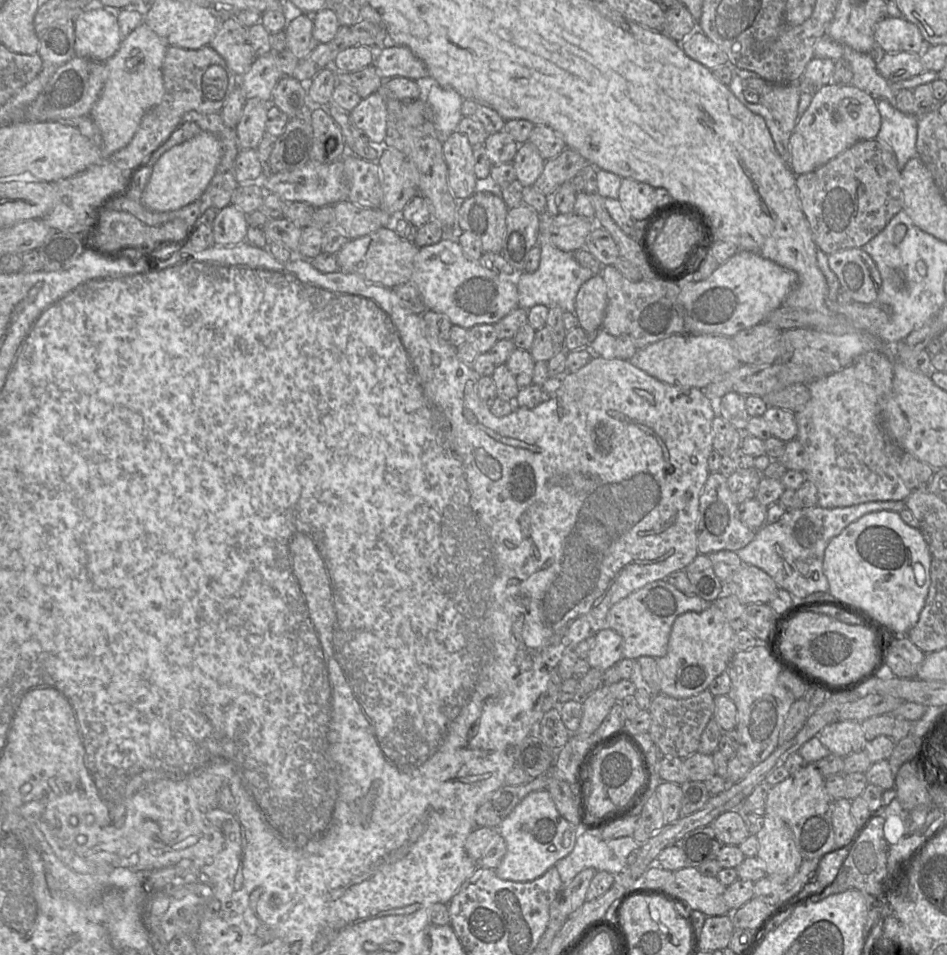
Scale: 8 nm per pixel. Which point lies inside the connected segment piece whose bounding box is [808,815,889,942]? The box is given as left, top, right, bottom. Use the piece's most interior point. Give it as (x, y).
(865, 868)

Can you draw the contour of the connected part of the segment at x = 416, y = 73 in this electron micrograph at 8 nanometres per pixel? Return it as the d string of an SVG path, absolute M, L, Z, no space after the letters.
M385 46L375 52L373 65L383 80L402 76L416 81L428 76L424 63L415 57L408 47Z

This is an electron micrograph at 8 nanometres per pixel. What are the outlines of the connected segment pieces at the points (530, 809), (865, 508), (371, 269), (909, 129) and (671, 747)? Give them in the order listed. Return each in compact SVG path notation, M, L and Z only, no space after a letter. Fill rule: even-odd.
M539 789L528 793L497 827L507 851L495 869L503 880L528 882L542 876L574 848L581 829L567 821L557 810L549 792Z
M889 500L866 502L848 507L822 508L817 505L810 508L786 510L779 521L763 525L756 532L754 539L736 552L744 564L750 564L765 571L780 588L788 591L795 599L802 599L815 592L829 591L829 582L823 571L823 561L825 550L831 539L867 513L882 510L899 513L903 509L906 509L904 501Z
M388 225L368 235L349 240L337 253L337 263L340 271L359 274L365 279L395 288L404 283L411 282L414 259L419 250L414 242L402 239Z
M878 99L881 128L876 139L890 147L902 170L908 160L918 156L916 149L917 117L899 111L886 99Z
M708 689L697 695L681 699L662 693L651 696L652 700L648 709L651 724L648 733L661 756L674 756L685 759L695 753L698 749L702 732L713 717L715 696Z

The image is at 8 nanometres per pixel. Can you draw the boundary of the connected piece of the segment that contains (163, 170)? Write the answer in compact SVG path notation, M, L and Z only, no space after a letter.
M206 131L172 147L153 166L151 177L142 193L142 204L152 211L169 212L199 200L214 177L221 157L221 141Z

